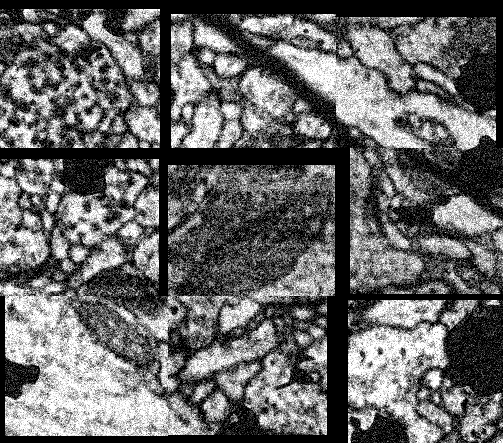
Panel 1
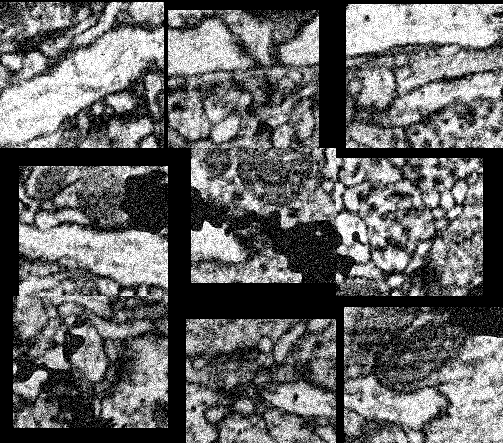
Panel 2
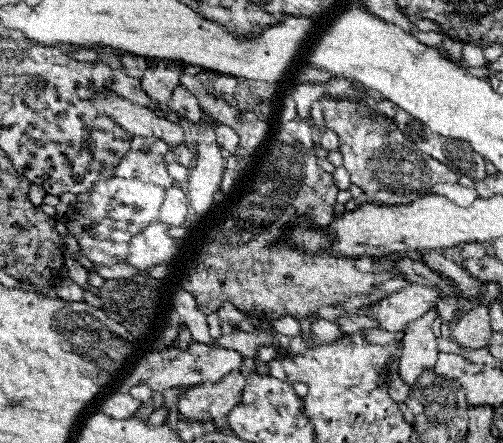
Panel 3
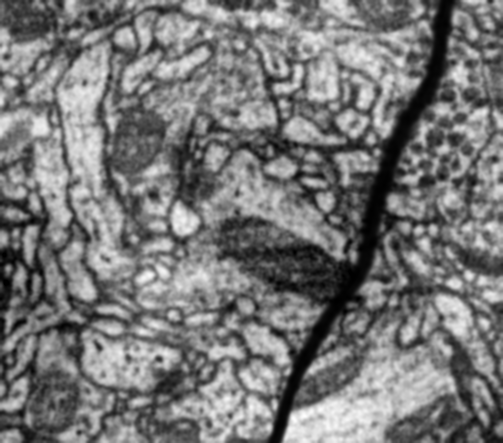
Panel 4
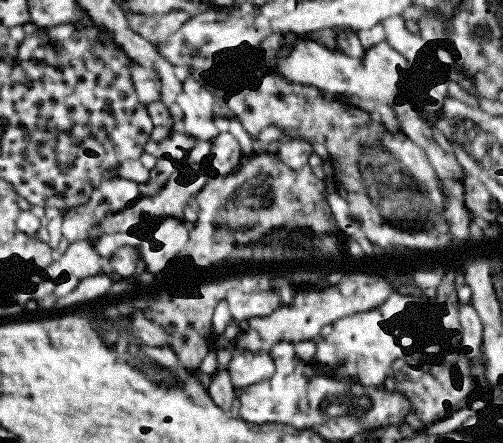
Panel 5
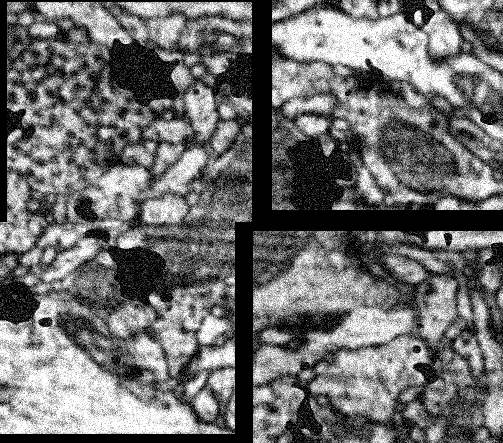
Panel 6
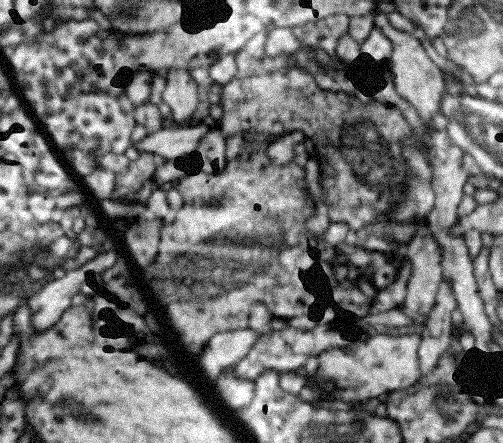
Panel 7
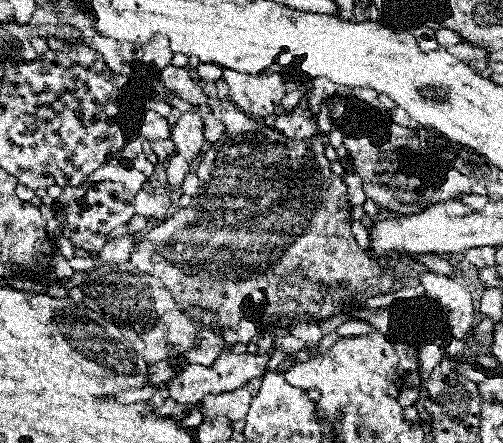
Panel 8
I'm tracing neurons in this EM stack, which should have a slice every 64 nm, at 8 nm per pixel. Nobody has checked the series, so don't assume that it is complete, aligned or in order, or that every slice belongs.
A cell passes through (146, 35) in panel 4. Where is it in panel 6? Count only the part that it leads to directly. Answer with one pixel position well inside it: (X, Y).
(389, 7)

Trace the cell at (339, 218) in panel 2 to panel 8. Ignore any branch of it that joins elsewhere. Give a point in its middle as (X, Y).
(119, 248)

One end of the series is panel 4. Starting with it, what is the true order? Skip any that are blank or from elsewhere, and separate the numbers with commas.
4, 7, 5, 6, 1, 8, 3, 2

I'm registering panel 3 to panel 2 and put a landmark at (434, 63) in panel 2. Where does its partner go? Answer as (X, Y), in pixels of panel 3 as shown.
(91, 67)

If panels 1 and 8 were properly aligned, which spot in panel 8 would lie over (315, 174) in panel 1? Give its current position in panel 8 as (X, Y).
(302, 172)

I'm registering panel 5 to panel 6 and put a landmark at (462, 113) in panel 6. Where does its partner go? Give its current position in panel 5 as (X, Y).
(446, 152)

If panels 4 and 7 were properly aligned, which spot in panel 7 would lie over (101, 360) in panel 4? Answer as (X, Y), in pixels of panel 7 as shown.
(401, 363)

